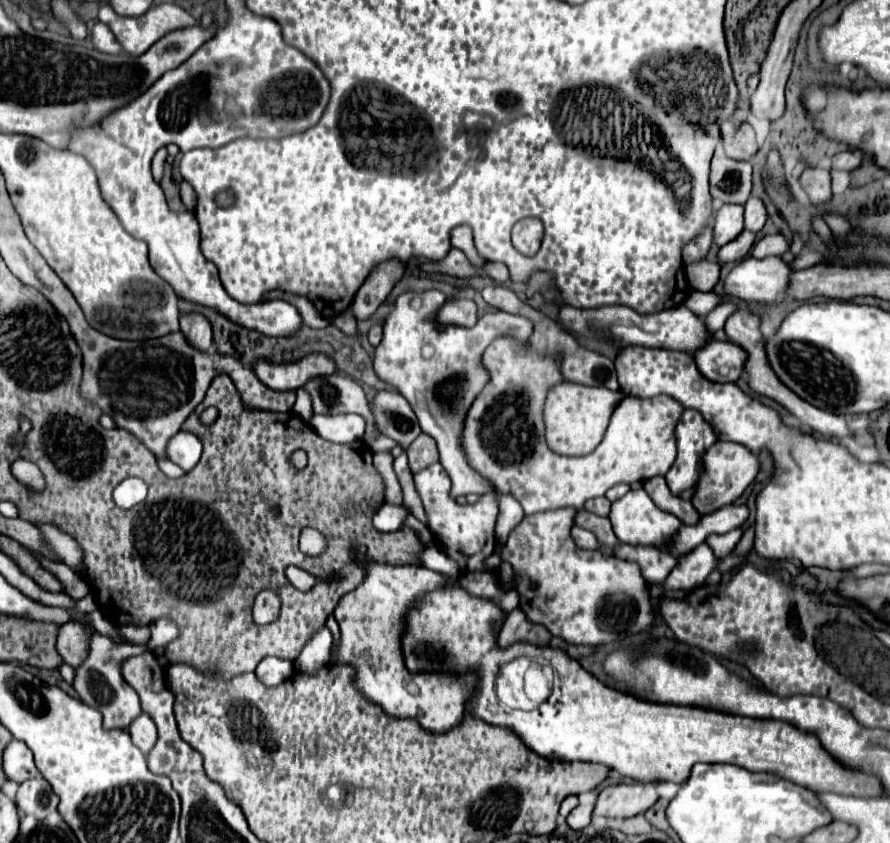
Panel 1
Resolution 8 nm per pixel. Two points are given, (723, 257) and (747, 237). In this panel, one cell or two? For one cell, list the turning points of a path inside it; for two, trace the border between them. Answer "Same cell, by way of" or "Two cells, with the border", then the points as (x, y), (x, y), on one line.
Same cell, by way of (729, 253)

